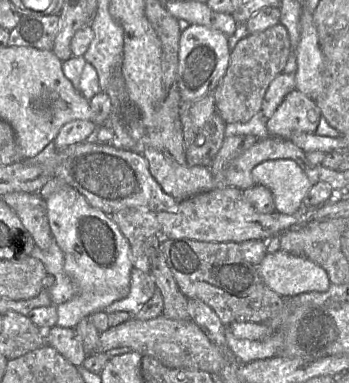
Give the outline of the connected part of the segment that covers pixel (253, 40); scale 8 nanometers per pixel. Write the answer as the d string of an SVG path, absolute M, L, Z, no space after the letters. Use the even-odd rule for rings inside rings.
M280 23L261 32L247 33L235 44L227 70L214 90L215 110L226 124L246 122L261 110L269 84L283 72L290 53L289 34Z

